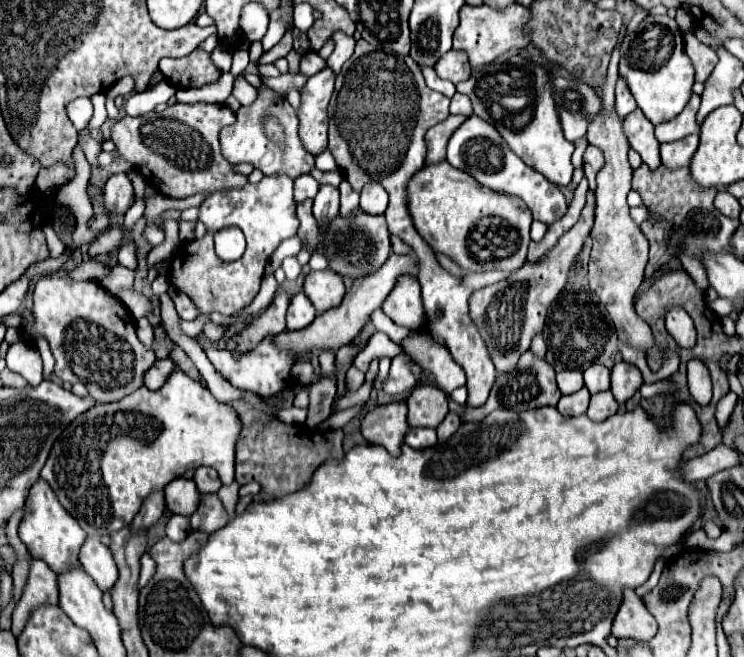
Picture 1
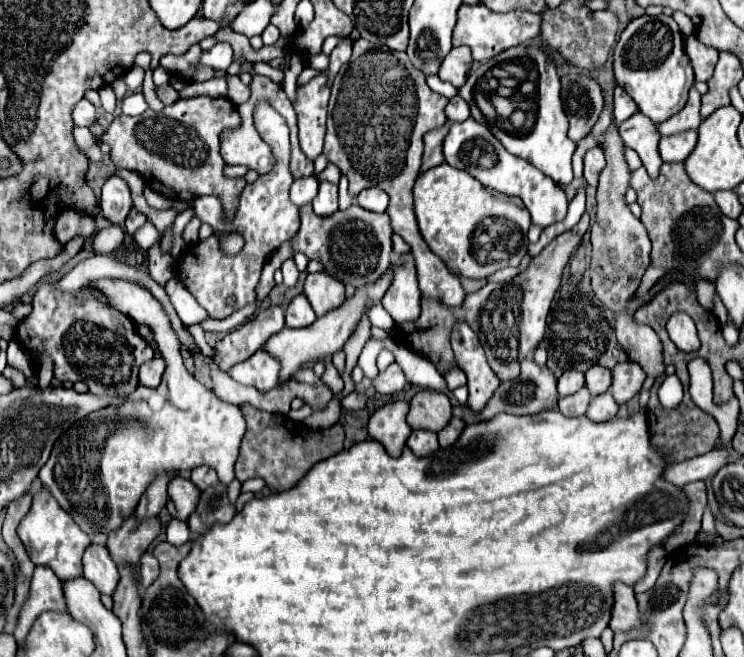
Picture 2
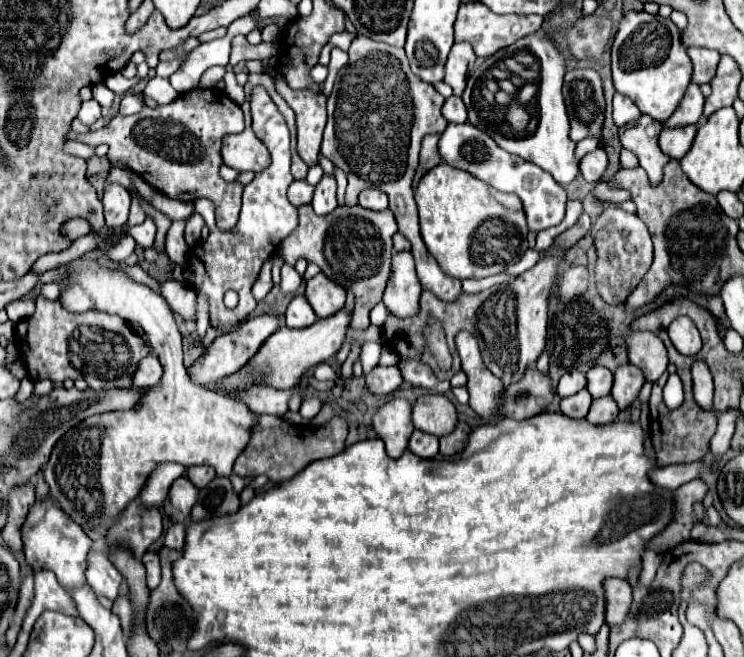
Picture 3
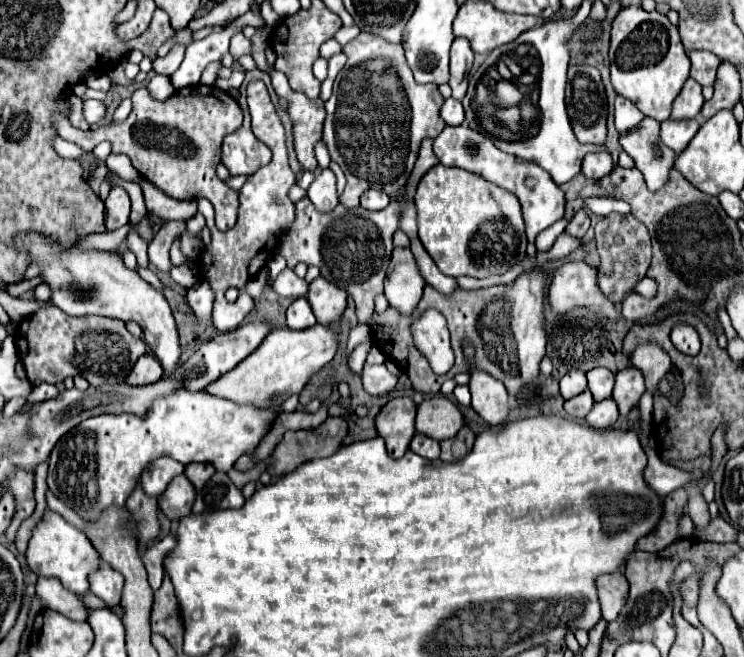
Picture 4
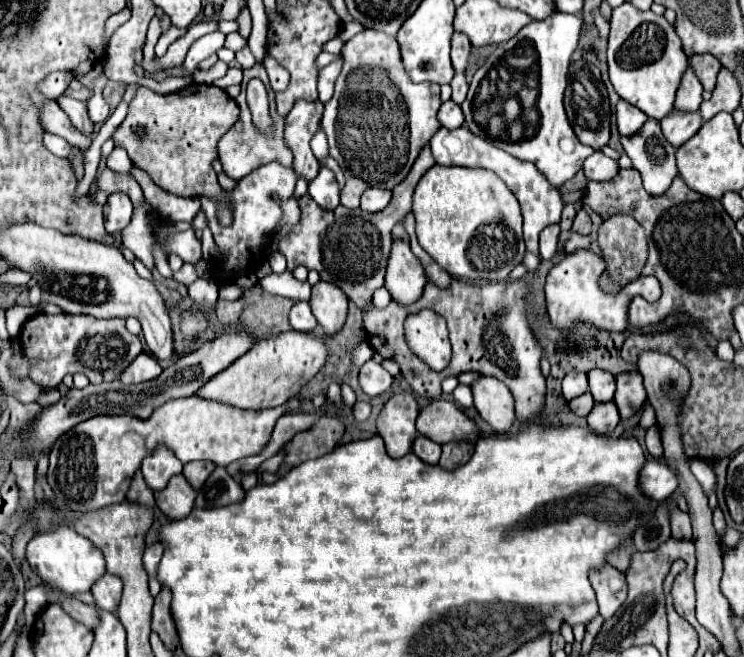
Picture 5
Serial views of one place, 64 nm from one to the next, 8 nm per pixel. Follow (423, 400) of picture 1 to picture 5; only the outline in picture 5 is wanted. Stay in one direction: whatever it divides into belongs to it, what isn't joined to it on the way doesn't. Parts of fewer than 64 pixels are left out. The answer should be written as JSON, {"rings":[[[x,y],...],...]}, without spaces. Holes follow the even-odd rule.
{"rings":[[[432,400],[426,408],[422,408],[416,428],[422,436],[434,440],[436,444],[464,440],[464,436],[468,436],[474,444],[480,438],[480,428],[462,410],[446,400]]]}

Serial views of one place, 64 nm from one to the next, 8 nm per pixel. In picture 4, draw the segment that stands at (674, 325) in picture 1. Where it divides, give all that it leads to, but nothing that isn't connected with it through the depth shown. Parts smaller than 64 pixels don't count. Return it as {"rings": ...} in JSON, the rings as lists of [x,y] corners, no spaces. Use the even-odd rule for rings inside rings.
{"rings":[[[688,324],[676,326],[672,330],[672,344],[676,348],[680,348],[680,352],[690,354],[690,356],[698,354],[698,350],[700,350],[700,338],[698,338],[696,330],[692,326],[688,326]]]}

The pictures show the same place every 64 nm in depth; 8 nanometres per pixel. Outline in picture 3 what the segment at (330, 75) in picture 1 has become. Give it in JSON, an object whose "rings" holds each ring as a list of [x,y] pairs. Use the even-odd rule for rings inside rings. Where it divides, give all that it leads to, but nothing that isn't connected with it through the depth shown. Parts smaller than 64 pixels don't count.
{"rings":[[[276,76],[274,82],[280,96],[296,114],[298,156],[308,166],[314,166],[318,162],[322,132],[326,126],[326,96],[314,94],[310,90],[292,90],[284,80],[284,76]]]}

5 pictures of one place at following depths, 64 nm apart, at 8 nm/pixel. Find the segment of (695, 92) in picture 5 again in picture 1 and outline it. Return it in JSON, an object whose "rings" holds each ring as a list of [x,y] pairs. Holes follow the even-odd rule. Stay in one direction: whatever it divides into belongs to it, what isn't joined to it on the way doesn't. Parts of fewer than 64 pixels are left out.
{"rings":[[[692,94],[688,106],[676,118],[656,126],[658,142],[674,142],[674,140],[680,140],[680,138],[684,138],[688,134],[698,132],[698,122],[696,122],[698,106],[700,106],[700,96]]]}

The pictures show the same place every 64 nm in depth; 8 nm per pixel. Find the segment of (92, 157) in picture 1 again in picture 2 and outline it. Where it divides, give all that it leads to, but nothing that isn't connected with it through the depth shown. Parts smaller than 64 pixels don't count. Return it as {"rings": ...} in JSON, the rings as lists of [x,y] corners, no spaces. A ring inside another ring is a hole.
{"rings":[[[74,126],[74,140],[80,148],[86,148],[86,146],[92,146],[94,144],[94,138],[92,138],[92,132],[88,128],[80,128],[80,126]]]}

